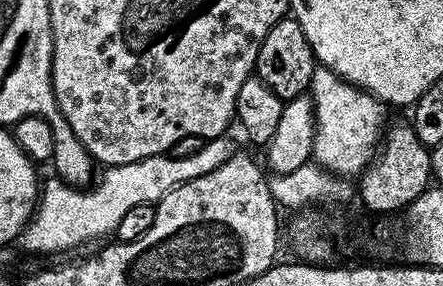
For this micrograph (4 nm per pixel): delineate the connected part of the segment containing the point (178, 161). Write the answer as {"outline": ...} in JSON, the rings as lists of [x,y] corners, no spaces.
{"outline":[[[226,139],[206,141],[196,150],[192,156],[175,156],[164,154],[161,156],[150,156],[141,162],[129,162],[128,164],[117,164],[106,169],[103,181],[96,188],[94,186],[74,187],[64,183],[59,178],[45,184],[41,195],[37,200],[37,207],[30,220],[27,221],[22,233],[23,248],[27,252],[65,252],[69,248],[75,248],[78,244],[83,244],[86,240],[95,240],[98,236],[110,237],[114,233],[117,222],[121,222],[121,217],[127,213],[132,206],[142,204],[155,204],[165,194],[169,194],[177,186],[197,178],[201,174],[209,174],[217,166],[221,166],[229,157],[233,155],[233,148],[226,144]]]}

